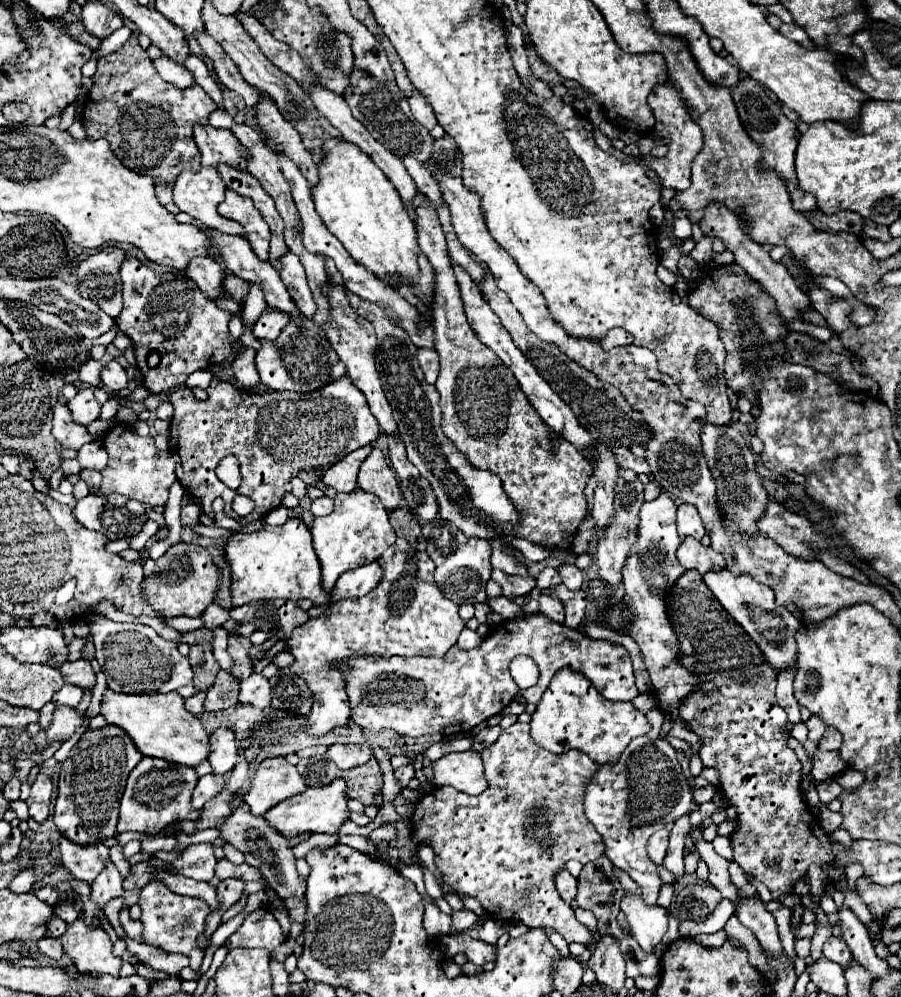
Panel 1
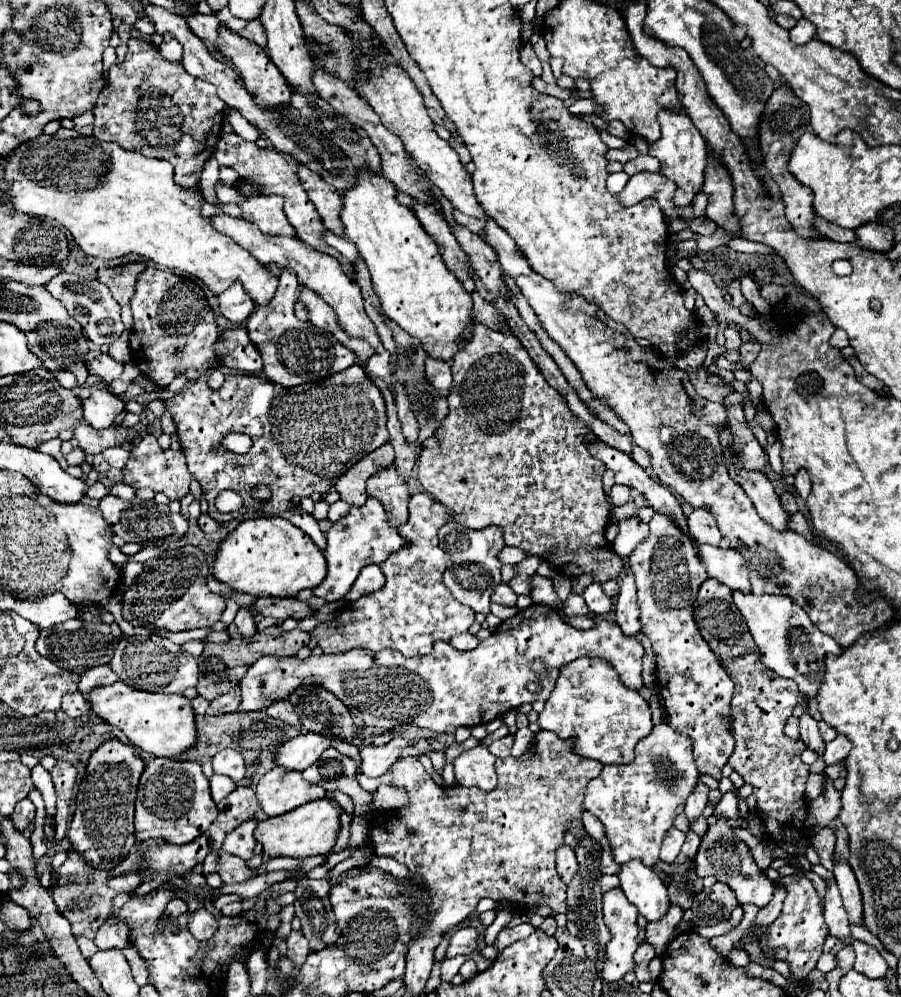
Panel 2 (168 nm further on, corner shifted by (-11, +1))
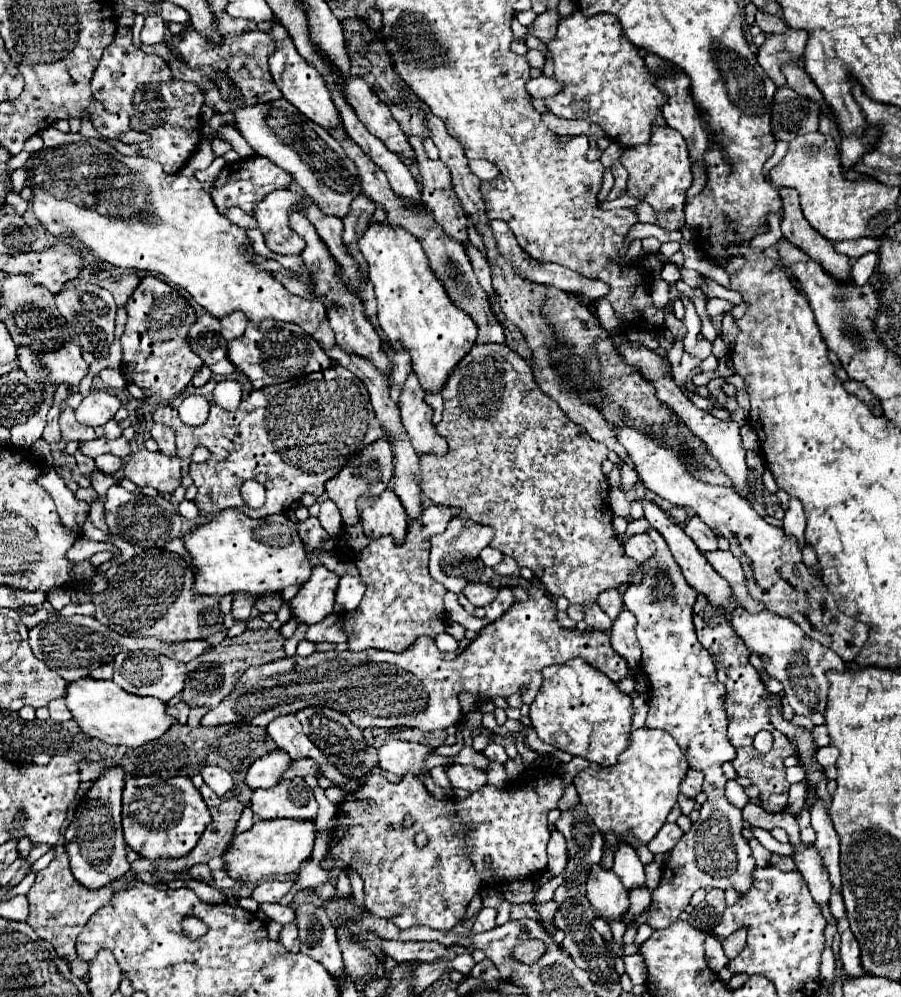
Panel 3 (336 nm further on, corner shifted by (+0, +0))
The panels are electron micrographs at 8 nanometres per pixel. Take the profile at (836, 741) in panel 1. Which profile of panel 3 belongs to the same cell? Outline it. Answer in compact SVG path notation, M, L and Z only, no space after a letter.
M828 745L828 747L820 747L818 753L816 753L816 759L822 767L830 767L830 765L836 765L838 761L838 749Z

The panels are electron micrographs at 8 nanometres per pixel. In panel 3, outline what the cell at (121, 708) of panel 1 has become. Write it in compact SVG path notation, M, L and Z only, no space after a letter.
M92 677L68 683L66 705L72 719L86 735L110 745L124 745L132 749L160 739L160 735L164 735L174 723L174 719L166 715L166 705L156 697L136 697L116 687L114 681L96 681Z

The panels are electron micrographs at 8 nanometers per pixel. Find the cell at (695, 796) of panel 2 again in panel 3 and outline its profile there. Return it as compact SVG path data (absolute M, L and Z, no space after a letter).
M690 769L688 775L684 777L682 785L680 785L680 791L684 795L688 795L690 799L694 799L702 791L702 781L704 781L704 773L700 773L696 769Z

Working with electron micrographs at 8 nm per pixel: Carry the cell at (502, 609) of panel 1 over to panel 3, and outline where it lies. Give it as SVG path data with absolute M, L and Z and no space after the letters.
M468 583L468 587L464 587L464 595L474 607L486 607L496 597L496 593L498 591L486 583Z

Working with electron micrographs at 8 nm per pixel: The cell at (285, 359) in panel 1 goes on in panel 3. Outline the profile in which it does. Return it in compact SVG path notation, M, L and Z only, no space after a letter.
M264 321L262 327L248 323L244 337L228 343L228 359L240 373L244 373L250 379L254 389L284 383L288 379L296 379L300 375L332 367L330 357L320 349L320 345L308 333L304 333L298 325L276 323L276 321Z

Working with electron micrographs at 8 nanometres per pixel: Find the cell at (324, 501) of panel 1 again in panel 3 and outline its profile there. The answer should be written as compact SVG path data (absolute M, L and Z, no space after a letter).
M324 499L320 505L320 513L318 519L322 523L322 527L330 533L330 535L338 535L342 531L342 517L340 517L340 509L336 507L336 503L332 503L330 499Z

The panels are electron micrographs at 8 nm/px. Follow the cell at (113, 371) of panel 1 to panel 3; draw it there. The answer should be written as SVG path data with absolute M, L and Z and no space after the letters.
M72 341L64 343L58 351L18 347L18 367L42 389L46 385L58 387L60 383L76 387L88 373L88 363L82 359L82 349Z

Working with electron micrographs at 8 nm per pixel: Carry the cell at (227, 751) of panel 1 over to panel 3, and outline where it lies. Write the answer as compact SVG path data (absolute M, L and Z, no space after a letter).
M212 765L212 767L202 767L202 777L204 783L218 795L224 797L232 789L232 777L228 771Z

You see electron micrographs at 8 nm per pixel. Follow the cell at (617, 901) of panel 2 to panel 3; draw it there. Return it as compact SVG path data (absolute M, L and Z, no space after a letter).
M600 863L592 867L586 879L586 897L592 907L596 907L608 921L620 919L628 907L628 891L624 891L618 875L610 869L604 869Z

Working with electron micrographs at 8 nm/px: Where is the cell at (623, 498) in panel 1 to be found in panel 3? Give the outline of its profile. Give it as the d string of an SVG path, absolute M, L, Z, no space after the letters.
M622 611L620 617L614 621L612 629L610 629L610 639L612 639L612 647L616 653L620 653L626 663L628 663L628 671L630 675L636 673L636 667L640 663L640 643L636 639L636 617L630 611Z

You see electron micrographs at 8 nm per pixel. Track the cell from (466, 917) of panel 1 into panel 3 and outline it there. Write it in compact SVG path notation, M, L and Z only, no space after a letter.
M482 909L476 919L474 919L474 925L472 925L472 931L474 933L482 933L482 931L488 931L496 927L496 911L494 909Z

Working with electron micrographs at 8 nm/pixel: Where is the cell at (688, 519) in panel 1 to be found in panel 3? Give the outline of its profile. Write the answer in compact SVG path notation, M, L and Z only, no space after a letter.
M700 517L688 519L686 525L684 525L684 533L696 543L696 547L702 553L708 553L708 551L716 551L718 549L718 539L716 539L714 531L708 525L704 525Z

